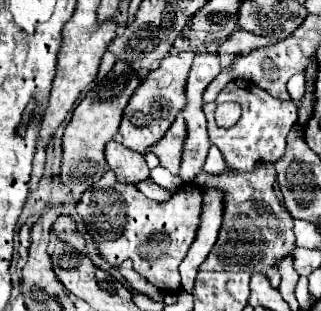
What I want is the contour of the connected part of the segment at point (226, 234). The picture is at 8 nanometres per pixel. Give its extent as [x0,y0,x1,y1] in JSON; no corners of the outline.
[194,164,296,289]

